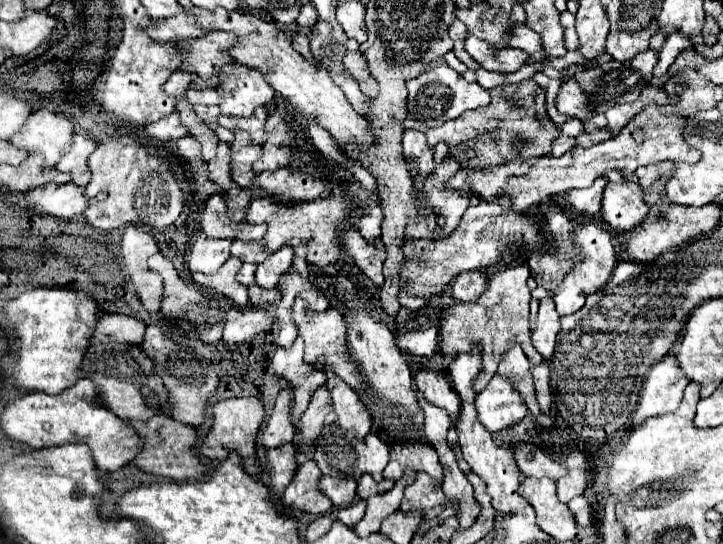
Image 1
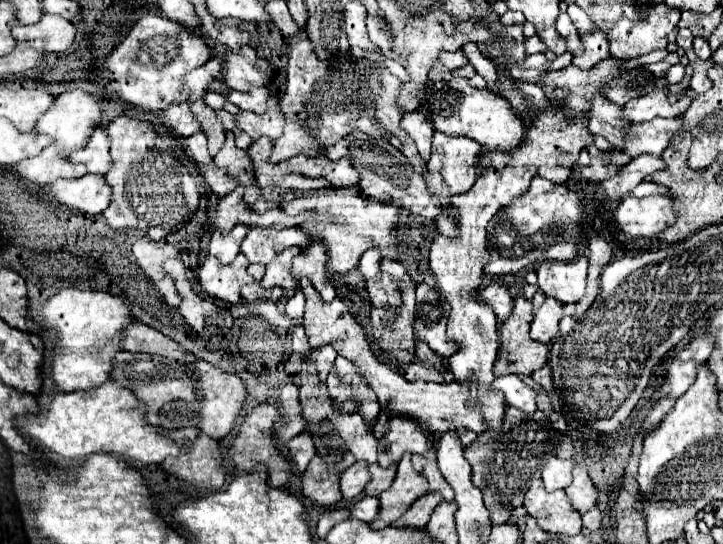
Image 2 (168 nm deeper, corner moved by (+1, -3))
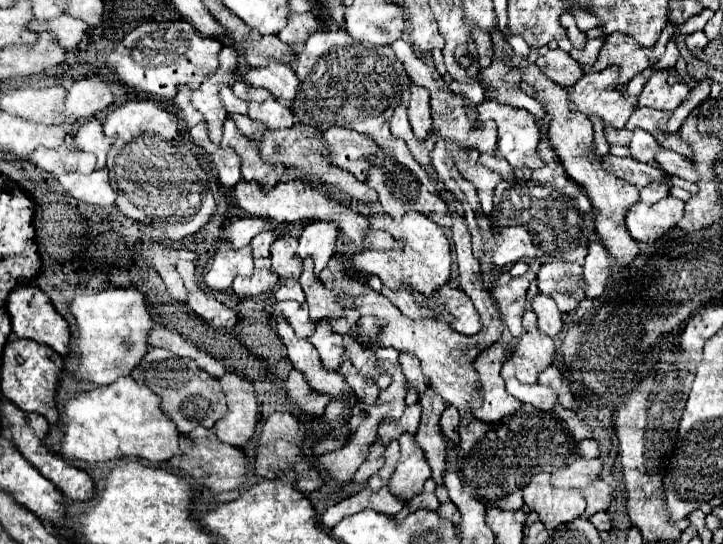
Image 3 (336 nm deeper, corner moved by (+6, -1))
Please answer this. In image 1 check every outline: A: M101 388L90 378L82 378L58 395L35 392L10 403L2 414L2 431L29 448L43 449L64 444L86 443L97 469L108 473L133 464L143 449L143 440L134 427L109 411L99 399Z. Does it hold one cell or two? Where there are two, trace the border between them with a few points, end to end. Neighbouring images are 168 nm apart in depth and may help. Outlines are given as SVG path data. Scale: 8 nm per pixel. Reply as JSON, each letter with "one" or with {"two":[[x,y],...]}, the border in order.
{"A":"one"}

